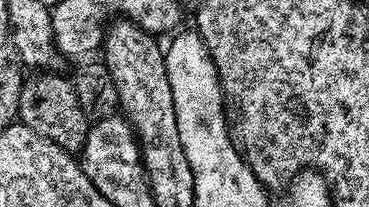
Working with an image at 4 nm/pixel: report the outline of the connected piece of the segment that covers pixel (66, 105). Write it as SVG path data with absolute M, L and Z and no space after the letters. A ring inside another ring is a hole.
M36 69L25 74L22 97L18 97L18 119L21 124L64 151L79 153L86 145L90 120L79 105L73 80L60 73L56 69Z

